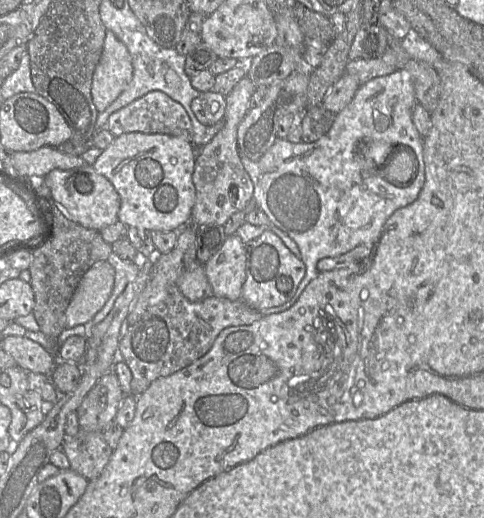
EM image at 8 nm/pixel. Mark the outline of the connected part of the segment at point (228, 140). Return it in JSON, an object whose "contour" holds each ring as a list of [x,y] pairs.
{"contour":[[[245,76],[239,81],[225,96],[223,127],[208,144],[198,149],[192,176],[195,186],[195,204],[190,222],[196,227],[209,224],[223,226],[233,214],[243,211],[253,198],[253,183],[239,156],[237,129],[249,111],[249,103],[255,90],[255,85],[248,77]]]}

